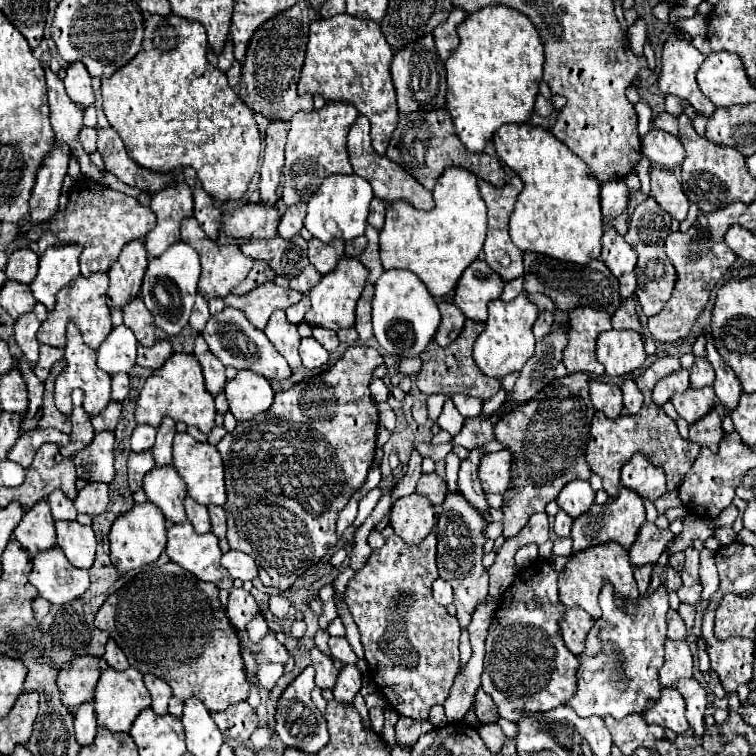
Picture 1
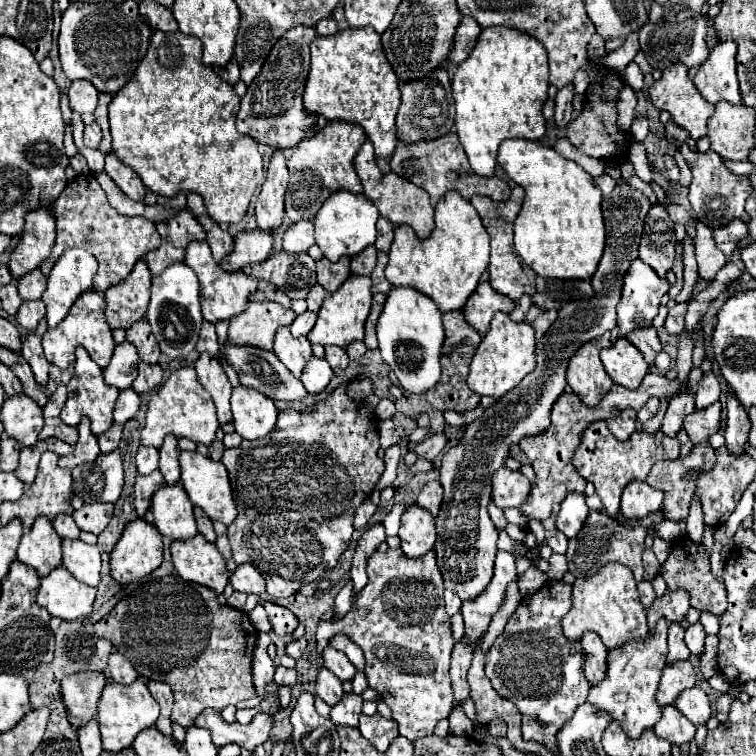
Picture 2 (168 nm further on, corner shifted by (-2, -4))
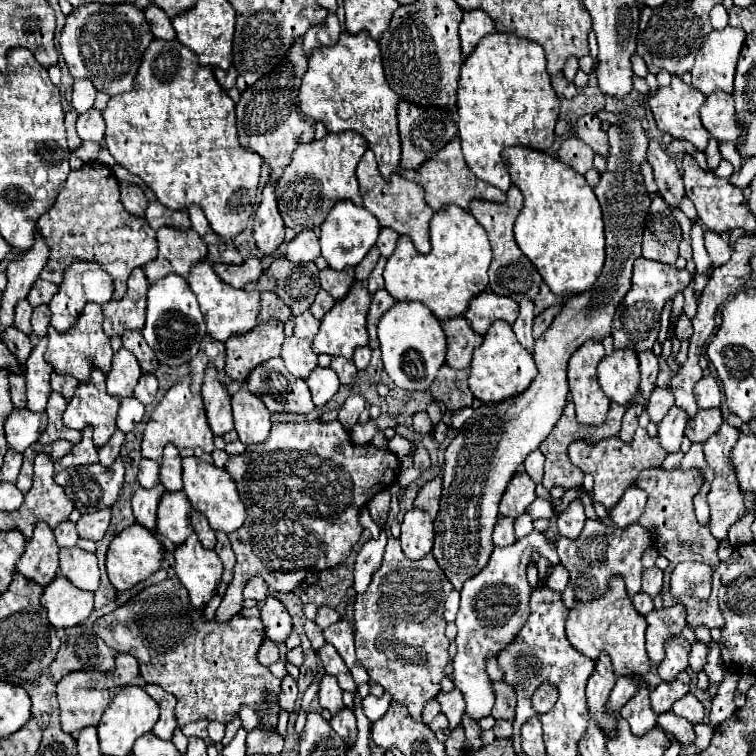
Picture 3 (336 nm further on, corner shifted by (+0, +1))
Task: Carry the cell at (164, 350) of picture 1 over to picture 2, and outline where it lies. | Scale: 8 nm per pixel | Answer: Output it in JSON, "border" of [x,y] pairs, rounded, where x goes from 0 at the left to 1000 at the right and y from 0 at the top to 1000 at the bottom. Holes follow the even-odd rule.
{"border":[[[184,480],[184,496],[176,504],[176,515],[181,520],[202,517],[216,507],[216,485],[210,480]]]}

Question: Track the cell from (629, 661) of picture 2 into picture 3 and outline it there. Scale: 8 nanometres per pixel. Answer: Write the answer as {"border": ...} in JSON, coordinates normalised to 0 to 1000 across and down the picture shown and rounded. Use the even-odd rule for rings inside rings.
{"border":[[[853,905],[845,907],[845,915],[824,934],[824,950],[832,955],[840,974],[851,974],[869,960],[869,944],[858,934],[858,910]]]}

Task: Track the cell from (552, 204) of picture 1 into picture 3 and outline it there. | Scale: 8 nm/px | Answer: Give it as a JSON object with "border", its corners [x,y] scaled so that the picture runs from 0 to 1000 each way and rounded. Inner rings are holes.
{"border":[[[671,196],[665,198],[665,214],[676,230],[679,243],[689,251],[694,270],[681,294],[681,317],[689,333],[708,349],[710,360],[718,365],[726,384],[737,392],[753,394],[755,389],[769,389],[771,384],[782,384],[787,370],[792,368],[800,347],[800,304],[798,304],[798,283],[792,267],[784,257],[784,249],[776,246],[774,235],[747,220],[742,212],[721,201],[710,201],[702,196]]]}

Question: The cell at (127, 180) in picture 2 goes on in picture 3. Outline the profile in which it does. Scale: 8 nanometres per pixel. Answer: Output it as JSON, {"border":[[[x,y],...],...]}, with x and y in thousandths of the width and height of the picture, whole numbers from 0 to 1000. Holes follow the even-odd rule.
{"border":[[[160,241],[160,267],[171,283],[192,288],[192,275],[197,267],[194,267],[194,262],[184,246]]]}

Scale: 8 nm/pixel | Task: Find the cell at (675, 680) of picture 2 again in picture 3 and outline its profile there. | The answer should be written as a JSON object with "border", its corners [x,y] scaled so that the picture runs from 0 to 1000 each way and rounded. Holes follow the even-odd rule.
{"border":[[[901,889],[893,902],[874,902],[864,915],[861,915],[861,937],[866,944],[885,942],[890,929],[903,923],[903,918],[911,915],[911,894],[909,889]]]}

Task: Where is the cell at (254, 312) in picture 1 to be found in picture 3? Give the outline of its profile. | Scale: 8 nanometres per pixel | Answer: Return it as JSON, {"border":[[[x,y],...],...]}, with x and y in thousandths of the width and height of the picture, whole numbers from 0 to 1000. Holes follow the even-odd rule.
{"border":[[[364,423],[343,429],[343,431],[337,431],[337,437],[327,439],[321,444],[303,447],[298,452],[300,497],[308,505],[324,508],[332,489],[337,489],[337,484],[369,471],[374,450],[377,450],[374,429],[364,426]]]}

